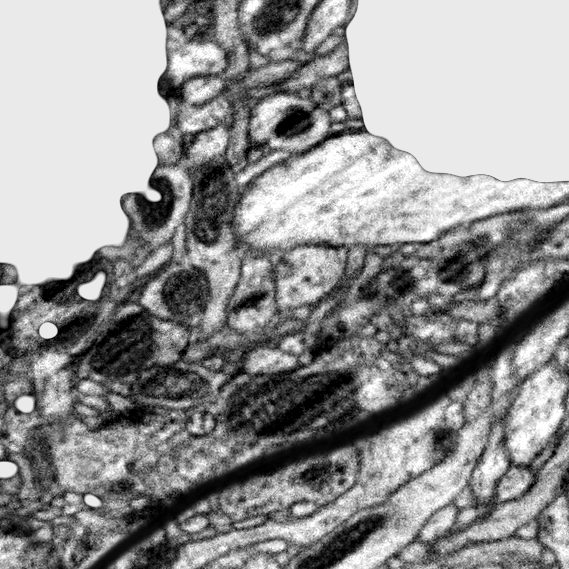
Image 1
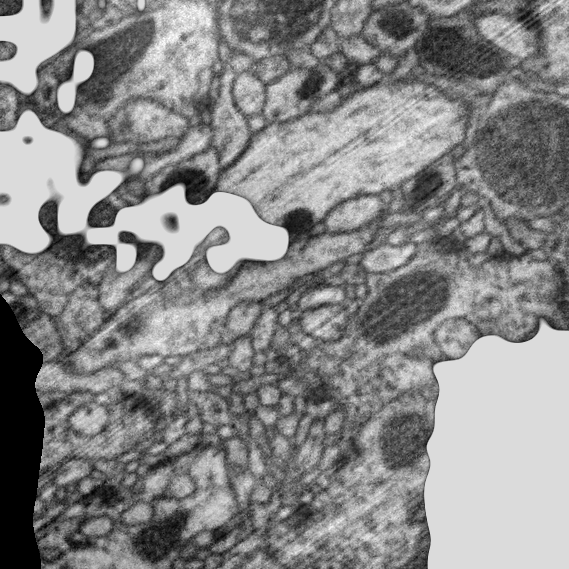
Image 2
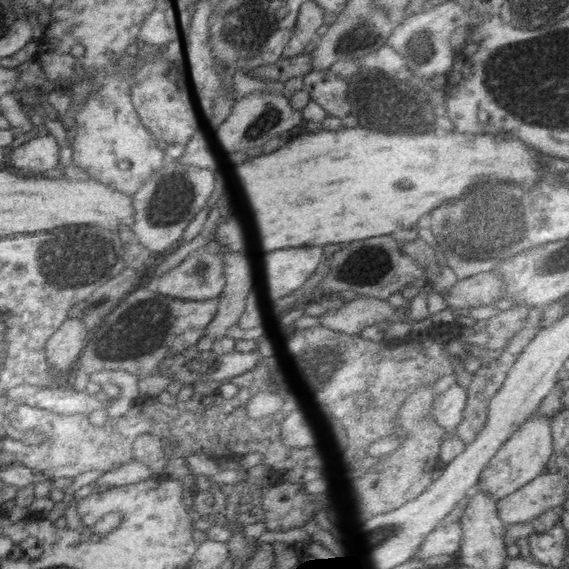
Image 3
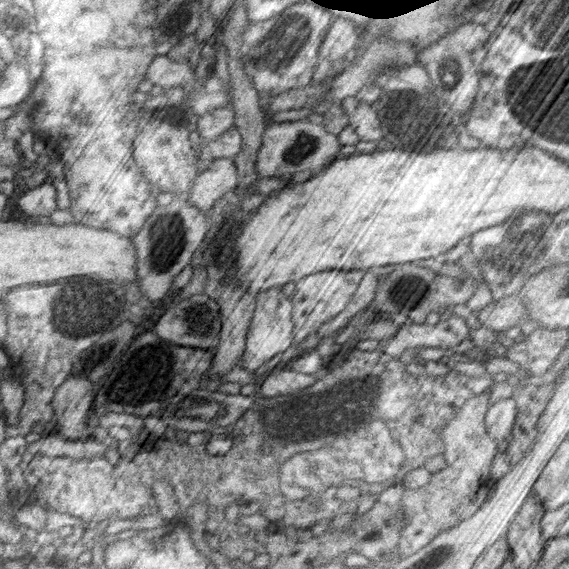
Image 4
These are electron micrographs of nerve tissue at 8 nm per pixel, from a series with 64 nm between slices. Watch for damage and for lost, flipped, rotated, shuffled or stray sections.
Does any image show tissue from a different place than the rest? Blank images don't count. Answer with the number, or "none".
none

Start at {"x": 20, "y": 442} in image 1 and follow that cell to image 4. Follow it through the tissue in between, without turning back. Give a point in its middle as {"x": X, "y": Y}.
{"x": 51, "y": 446}

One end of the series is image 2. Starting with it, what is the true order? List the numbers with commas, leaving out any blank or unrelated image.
2, 3, 4, 1

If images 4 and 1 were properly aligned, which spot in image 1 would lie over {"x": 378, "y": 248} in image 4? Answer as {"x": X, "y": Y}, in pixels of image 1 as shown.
{"x": 364, "y": 227}

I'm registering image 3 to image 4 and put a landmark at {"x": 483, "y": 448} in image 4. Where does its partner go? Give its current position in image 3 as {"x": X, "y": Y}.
{"x": 431, "y": 430}

